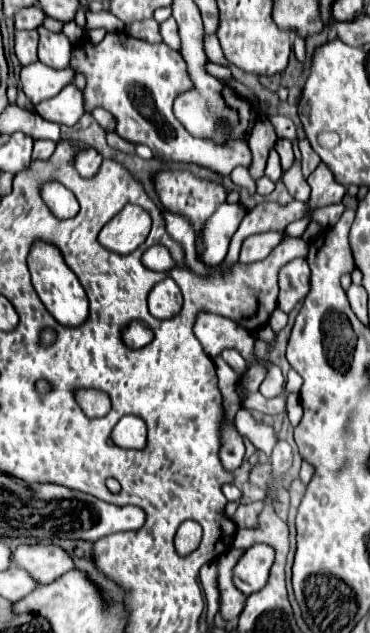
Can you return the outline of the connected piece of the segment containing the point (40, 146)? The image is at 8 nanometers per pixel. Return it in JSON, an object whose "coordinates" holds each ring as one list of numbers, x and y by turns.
{"coordinates":[[36,140,34,142,34,152,32,152,32,160,48,160,52,156,56,148,56,142,50,140]]}

